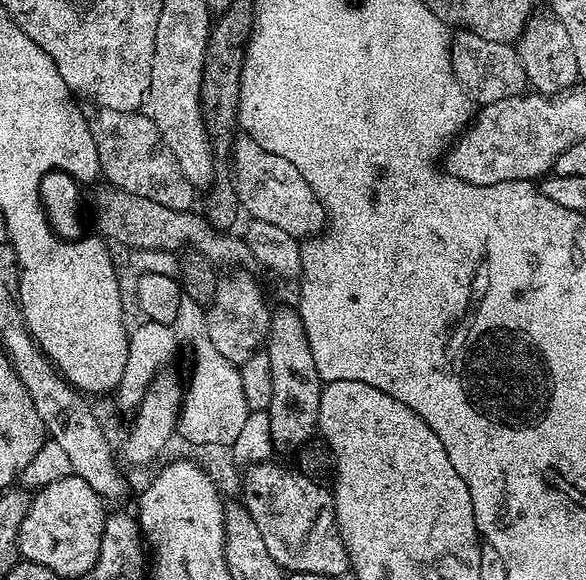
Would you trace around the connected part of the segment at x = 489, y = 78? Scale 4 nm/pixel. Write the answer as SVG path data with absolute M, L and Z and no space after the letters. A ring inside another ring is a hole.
M457 31L452 36L452 65L458 82L477 105L521 95L529 87L528 76L512 44L490 42L473 32Z

